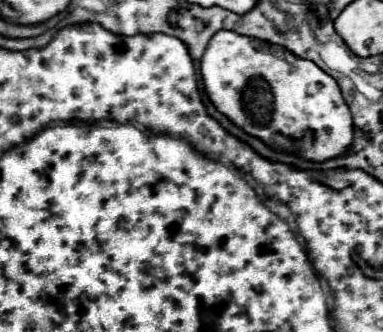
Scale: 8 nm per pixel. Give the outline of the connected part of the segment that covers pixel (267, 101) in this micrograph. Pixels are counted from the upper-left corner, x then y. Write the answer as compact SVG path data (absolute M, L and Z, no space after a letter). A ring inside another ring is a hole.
M220 30L214 34L212 42L208 44L202 64L200 64L204 88L212 100L212 104L222 112L234 126L244 130L246 134L262 140L264 144L272 144L272 136L278 132L288 138L302 138L310 128L318 132L320 128L326 130L326 160L334 156L342 156L346 148L350 148L350 140L354 140L354 124L350 108L346 106L340 88L332 76L322 72L314 62L296 58L282 46L272 46L256 38L240 36L236 32Z

